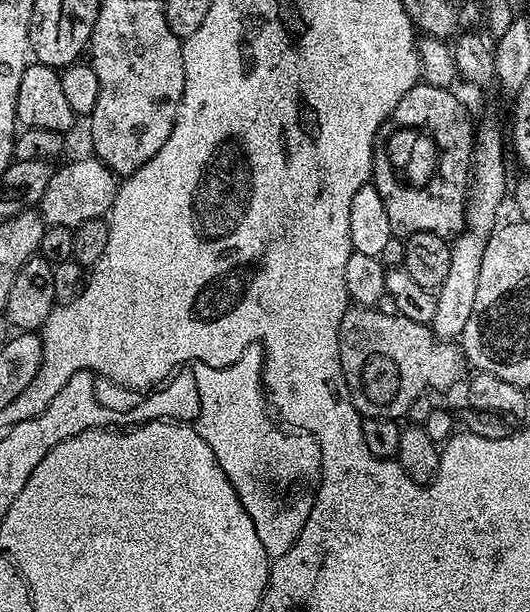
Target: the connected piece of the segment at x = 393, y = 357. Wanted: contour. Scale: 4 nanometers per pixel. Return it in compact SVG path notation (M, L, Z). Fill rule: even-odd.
M348 307L341 318L337 351L341 354L341 370L349 386L351 407L362 417L399 420L408 415L419 395L446 390L464 379L463 350L458 343L436 337L428 325L409 322L409 318L391 310L379 311Z

